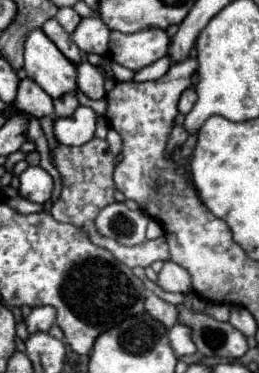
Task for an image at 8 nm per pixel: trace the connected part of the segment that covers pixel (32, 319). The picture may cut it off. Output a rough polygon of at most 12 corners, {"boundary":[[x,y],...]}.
{"boundary":[[50,306],[32,308],[24,320],[30,334],[48,332],[56,320]]}

